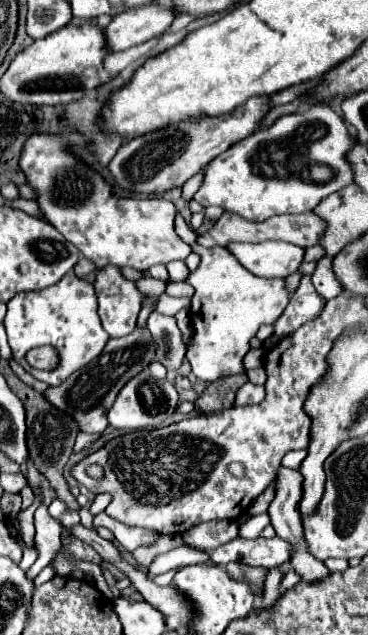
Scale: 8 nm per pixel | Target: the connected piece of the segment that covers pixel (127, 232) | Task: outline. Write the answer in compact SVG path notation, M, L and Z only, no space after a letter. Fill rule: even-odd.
M33 134L29 142L25 142L19 164L29 184L39 192L37 202L47 222L75 244L97 268L113 264L147 272L155 264L185 260L191 254L191 246L175 232L173 220L177 208L173 202L163 198L133 200L113 196L111 186L95 170L77 164L77 158L65 150L63 136Z

